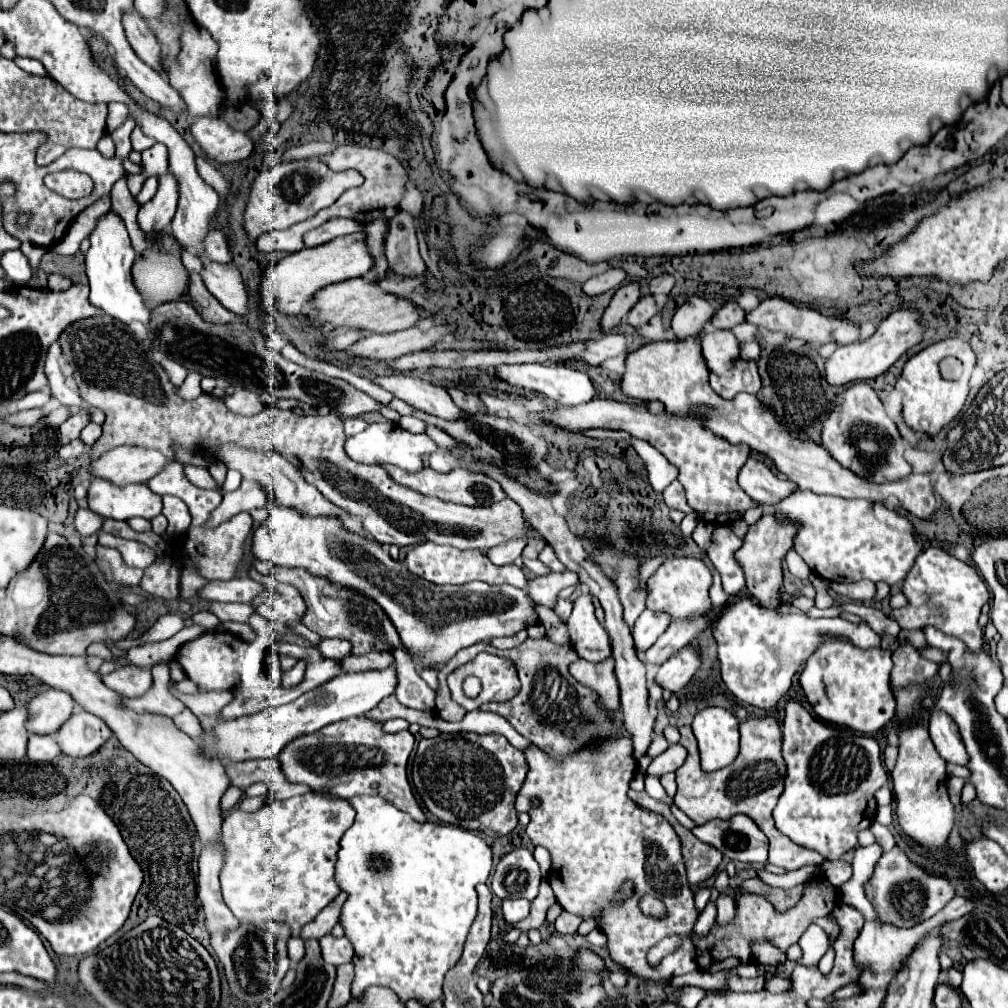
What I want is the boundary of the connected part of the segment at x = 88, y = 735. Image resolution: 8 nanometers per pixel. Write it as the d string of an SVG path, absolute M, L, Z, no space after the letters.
M86 711L74 713L56 731L56 743L68 757L86 757L98 751L110 737L112 731L108 729L108 725L100 717Z

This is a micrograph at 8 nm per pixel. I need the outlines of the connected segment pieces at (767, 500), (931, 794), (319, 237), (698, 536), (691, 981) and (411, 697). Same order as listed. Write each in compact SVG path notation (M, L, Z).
M748 459L738 475L740 487L762 505L776 505L792 495L798 485L792 481L780 481L762 461Z
M922 725L898 727L898 737L900 753L898 763L892 771L898 825L904 831L904 835L908 835L914 843L930 851L940 851L946 845L954 821L954 805L948 799L946 761L936 753L926 727Z
M332 219L324 225L320 225L318 229L310 231L304 235L304 247L318 247L318 245L324 245L336 237L342 237L342 235L350 235L350 233L358 233L362 231L364 225L356 223L356 221L348 221L348 219Z
M702 519L698 521L698 525L696 525L694 533L692 533L692 539L696 541L696 545L698 545L700 549L704 549L704 547L708 545L708 537L712 537L712 529L714 529L712 523L702 521Z
M700 969L690 971L688 975L680 975L668 981L668 985L672 987L682 987L682 985L694 985L700 989L712 989L712 987L720 987L722 981L726 981L728 973L726 971L718 971L718 973L702 973Z
M396 657L396 673L398 673L398 685L394 693L402 705L412 709L434 709L436 693L418 675L412 659Z

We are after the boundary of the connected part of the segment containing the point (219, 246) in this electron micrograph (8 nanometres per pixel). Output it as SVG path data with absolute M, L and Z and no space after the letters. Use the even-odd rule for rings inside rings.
M212 229L206 239L204 239L204 259L210 261L220 261L220 263L230 263L230 251L228 251L228 243L224 239L224 233L218 229Z

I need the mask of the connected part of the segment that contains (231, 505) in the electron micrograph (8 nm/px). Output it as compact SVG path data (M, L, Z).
M242 481L242 485L236 491L224 493L222 503L210 513L212 517L206 521L206 525L214 529L222 521L228 521L228 517L234 517L242 511L258 509L258 507L268 507L268 497L264 497L264 489L260 489L260 485L252 485L250 481Z

